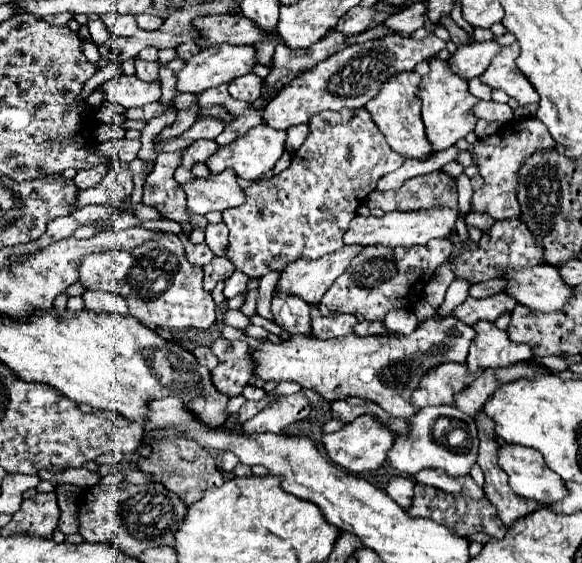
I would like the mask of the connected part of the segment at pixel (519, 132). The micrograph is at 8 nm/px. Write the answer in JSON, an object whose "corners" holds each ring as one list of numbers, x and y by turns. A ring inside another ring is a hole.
{"corners":[[536,116,532,118,520,118,504,124,496,134,486,136,476,140,472,146,472,154,478,160,478,170,484,180,484,186,474,192,472,196,472,212,486,212,494,220,510,220,510,218,520,218,520,204,518,204,518,182,520,182,520,168,522,162,532,156,534,152,546,152,554,150,554,140,550,138,550,132,542,122,538,122]]}

